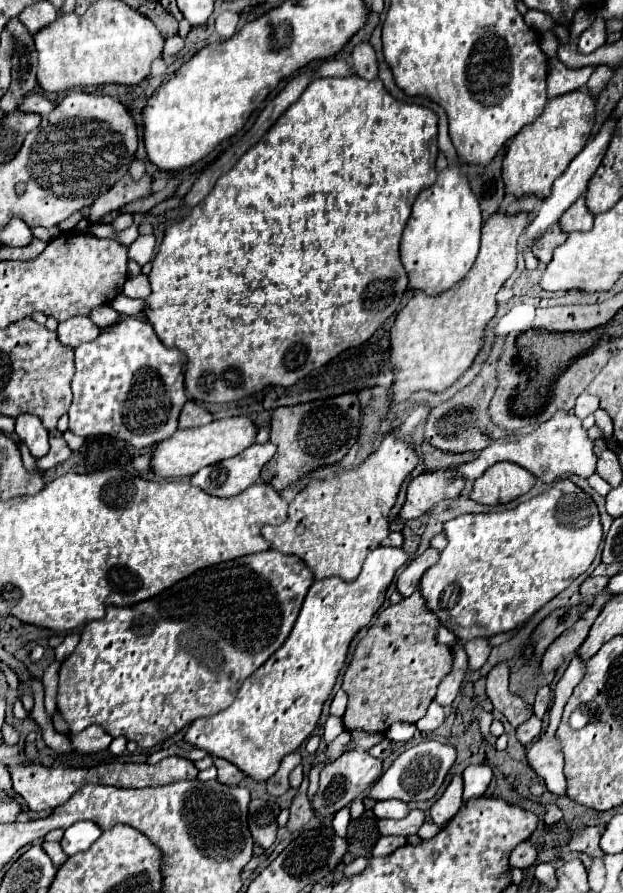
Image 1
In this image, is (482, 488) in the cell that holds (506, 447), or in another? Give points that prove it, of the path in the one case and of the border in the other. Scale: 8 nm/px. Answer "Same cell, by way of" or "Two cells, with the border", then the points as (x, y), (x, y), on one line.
Two cells, with the border (473, 483), (481, 474), (485, 473), (487, 468), (499, 462), (512, 462), (522, 466), (525, 470), (531, 472), (533, 476), (536, 476), (536, 479)

